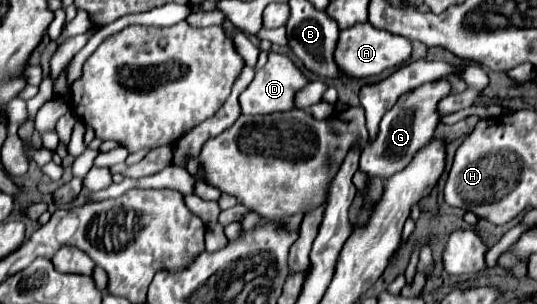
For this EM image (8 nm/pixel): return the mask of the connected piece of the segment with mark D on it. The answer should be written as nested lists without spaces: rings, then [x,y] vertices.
[[[269,53],[267,65],[255,71],[255,79],[239,97],[241,111],[243,111],[243,115],[269,115],[269,113],[277,113],[277,111],[291,111],[291,109],[295,109],[297,91],[303,89],[305,85],[309,85],[307,75],[287,55]]]

